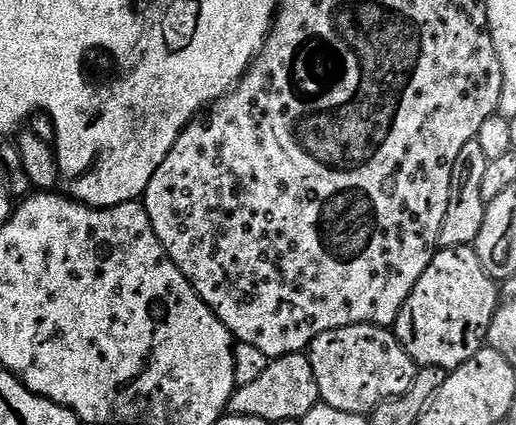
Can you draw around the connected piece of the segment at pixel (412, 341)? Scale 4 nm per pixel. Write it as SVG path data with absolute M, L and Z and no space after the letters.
M473 245L439 249L432 264L416 284L396 323L396 333L419 367L439 366L442 372L459 370L476 352L483 349L490 333L490 325L500 305L499 283L486 273Z

